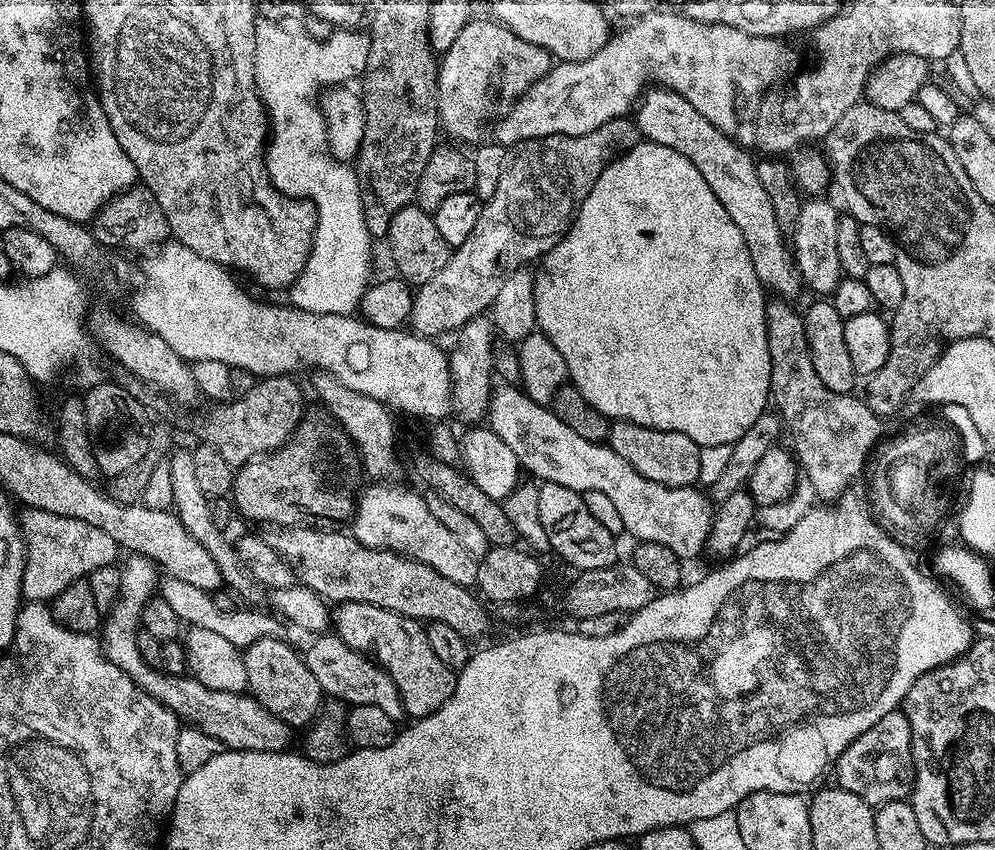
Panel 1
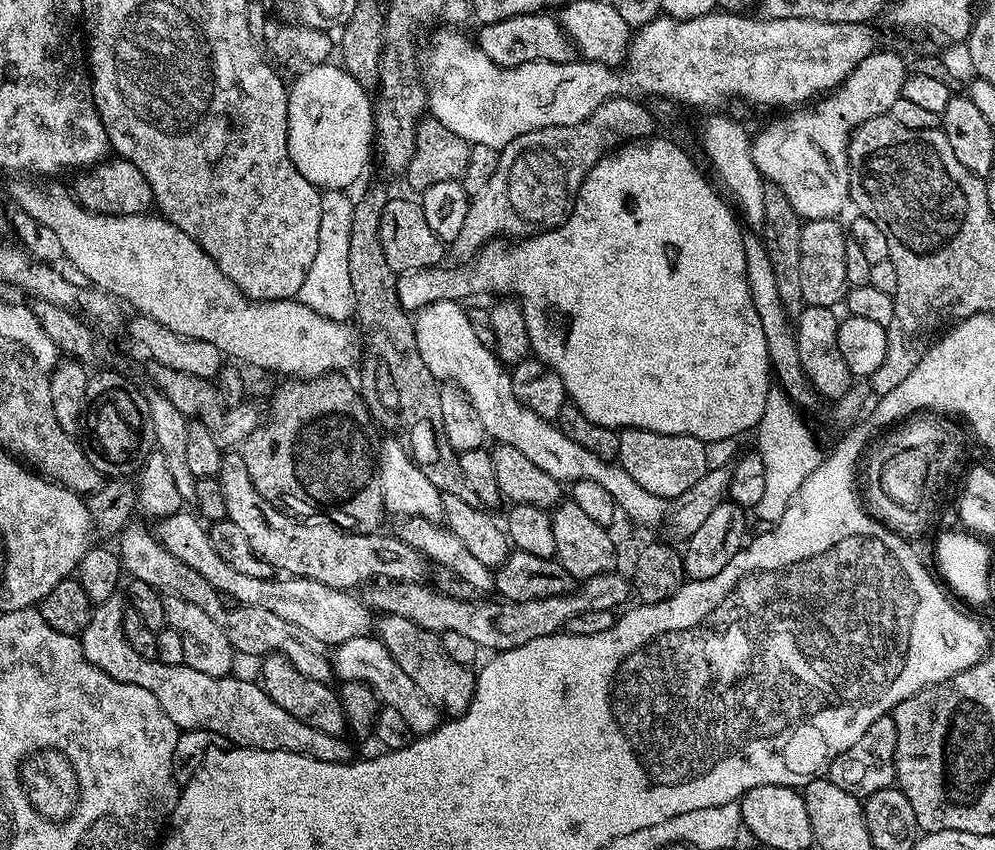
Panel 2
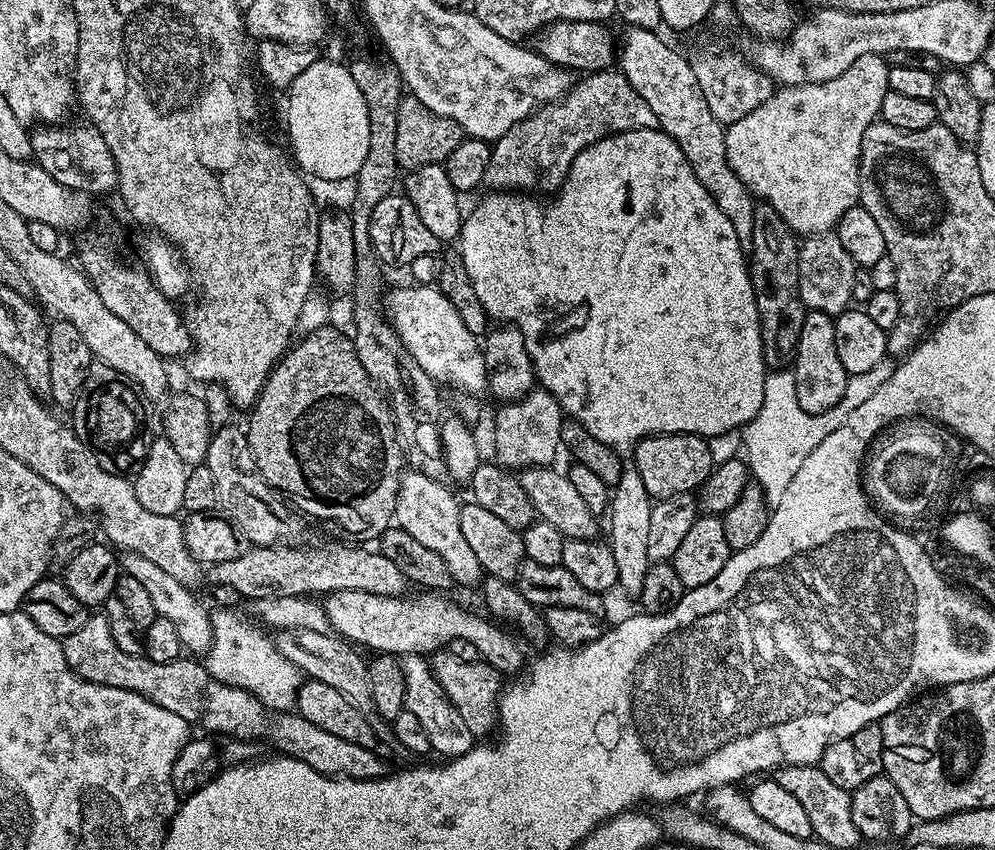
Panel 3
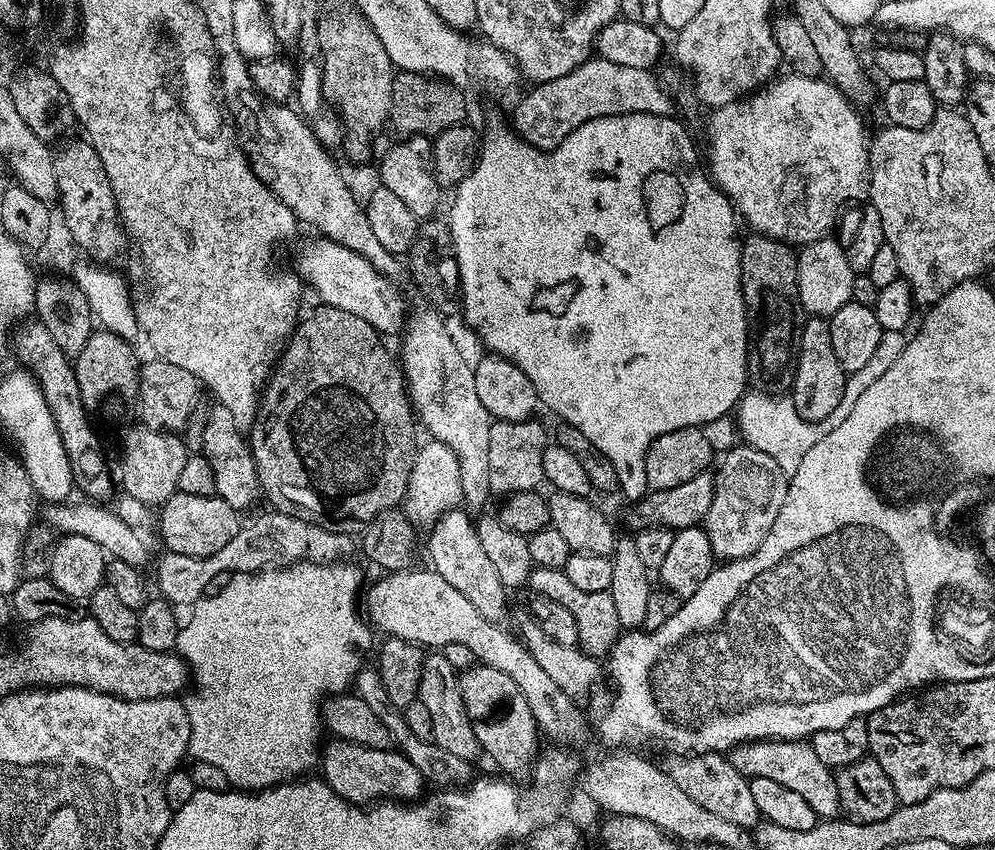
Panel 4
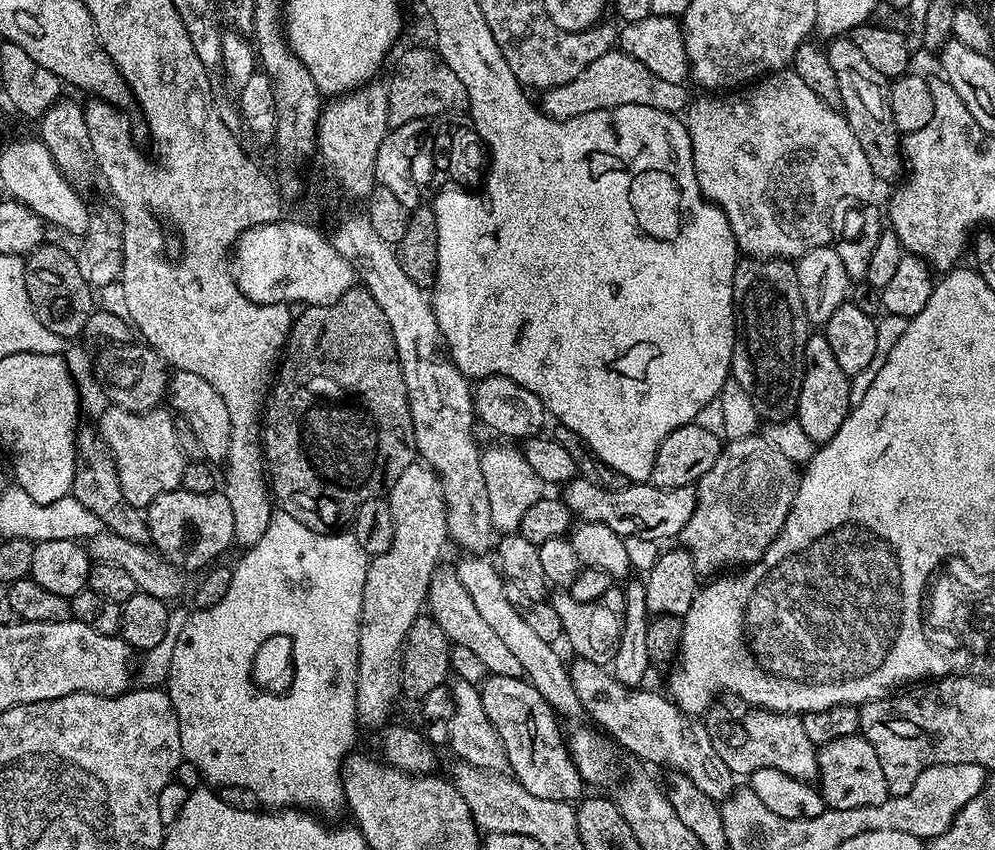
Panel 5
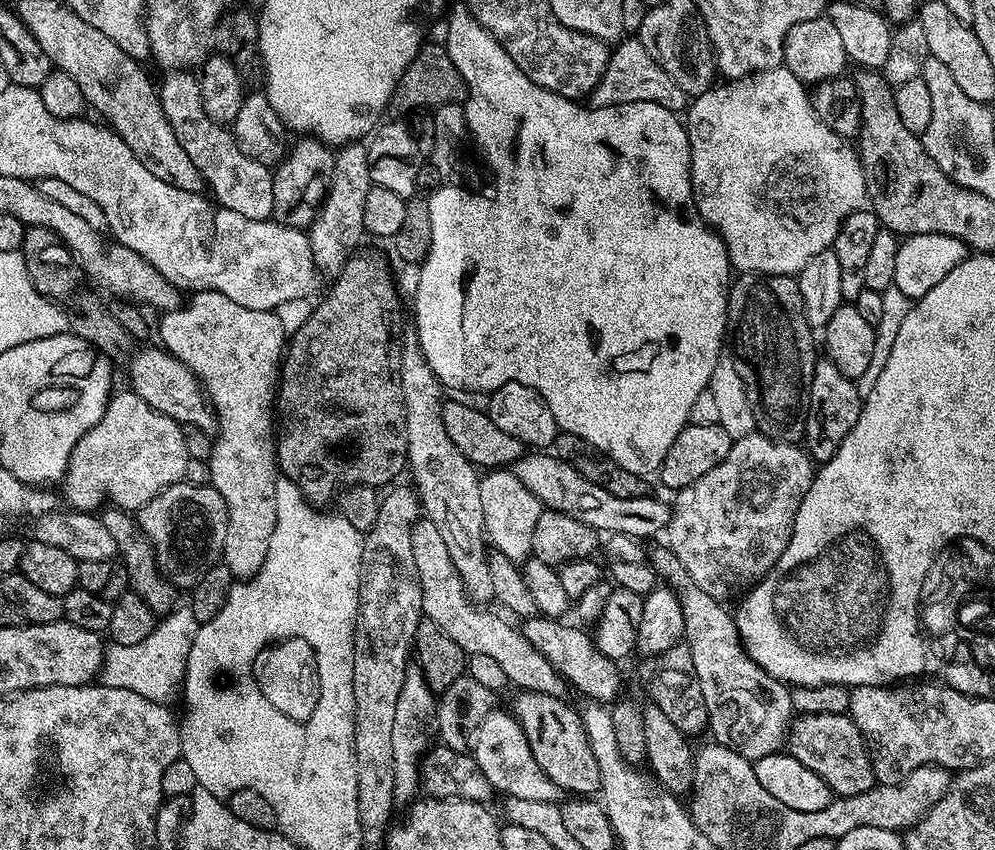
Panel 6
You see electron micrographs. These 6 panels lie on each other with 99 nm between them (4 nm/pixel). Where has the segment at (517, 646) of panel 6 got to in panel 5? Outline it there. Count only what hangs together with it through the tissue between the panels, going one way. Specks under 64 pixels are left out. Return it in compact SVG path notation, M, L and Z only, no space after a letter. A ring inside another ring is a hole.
M444 567L436 568L428 587L426 608L433 622L446 633L452 644L466 646L466 650L471 650L482 662L485 673L494 676L523 677L524 670L514 658L512 651L509 651L505 643L490 630L489 624L478 614L473 599L466 592L466 586L462 586L462 582L459 581L455 567Z

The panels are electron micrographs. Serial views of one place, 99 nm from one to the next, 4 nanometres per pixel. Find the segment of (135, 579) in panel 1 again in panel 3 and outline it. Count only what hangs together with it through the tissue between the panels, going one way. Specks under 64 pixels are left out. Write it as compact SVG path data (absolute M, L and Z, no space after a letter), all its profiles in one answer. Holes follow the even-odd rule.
M103 614L89 615L86 626L74 630L74 634L63 637L66 662L84 680L102 686L114 686L122 690L136 692L150 702L178 714L190 726L196 724L208 732L222 732L236 740L265 740L276 747L277 753L293 756L296 760L314 766L327 776L346 776L349 780L377 780L385 775L384 760L379 751L358 746L358 742L346 742L346 738L337 738L314 722L306 722L295 710L277 710L267 708L254 694L245 688L230 686L208 673L203 663L181 658L163 664L154 662L147 656L125 654L118 650L114 638L110 638L110 622Z

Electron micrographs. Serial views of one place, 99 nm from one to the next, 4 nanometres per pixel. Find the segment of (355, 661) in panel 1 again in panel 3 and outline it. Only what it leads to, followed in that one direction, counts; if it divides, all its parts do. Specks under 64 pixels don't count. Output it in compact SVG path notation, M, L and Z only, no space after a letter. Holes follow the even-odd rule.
M419 652L401 655L398 663L404 675L404 707L418 717L418 722L426 729L426 738L430 738L432 752L444 756L440 758L455 758L469 752L474 746L470 726L462 722L462 714L458 714L458 710L454 710L446 698L442 686L432 673L431 663Z

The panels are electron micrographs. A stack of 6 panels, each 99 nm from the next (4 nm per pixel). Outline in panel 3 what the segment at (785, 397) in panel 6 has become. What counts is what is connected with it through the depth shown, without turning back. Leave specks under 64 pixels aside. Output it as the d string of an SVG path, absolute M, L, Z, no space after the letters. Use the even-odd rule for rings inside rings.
M760 202L754 210L754 234L750 245L750 275L758 306L764 363L769 369L784 370L796 359L798 338L806 311L800 300L798 286L798 258L800 244L797 233L770 205Z

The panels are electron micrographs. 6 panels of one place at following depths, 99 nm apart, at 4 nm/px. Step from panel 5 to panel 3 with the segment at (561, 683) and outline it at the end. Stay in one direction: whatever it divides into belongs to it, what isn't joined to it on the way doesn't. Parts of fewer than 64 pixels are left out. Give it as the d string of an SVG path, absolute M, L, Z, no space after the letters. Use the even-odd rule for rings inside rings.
M407 471L400 480L395 502L394 520L397 527L413 535L422 546L442 556L453 581L459 586L472 586L481 581L484 571L466 538L463 537L459 499L443 481L426 477L421 472Z

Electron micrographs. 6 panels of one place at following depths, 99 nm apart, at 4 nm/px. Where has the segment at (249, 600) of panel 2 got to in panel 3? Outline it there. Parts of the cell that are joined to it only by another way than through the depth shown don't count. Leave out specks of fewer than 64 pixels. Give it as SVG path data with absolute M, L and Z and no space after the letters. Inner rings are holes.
M342 590L327 593L325 600L328 601L323 601L322 607L333 633L361 649L373 648L371 651L376 654L431 654L454 642L454 638L463 638L478 649L480 659L485 664L494 666L501 674L519 673L525 667L526 656L524 660L524 652L520 649L521 641L515 635L512 637L503 632L499 623L483 615L475 616L474 613L443 600L440 597L443 595L420 595L424 596L412 596L407 600L407 595L404 594L383 596L370 594L366 590Z

